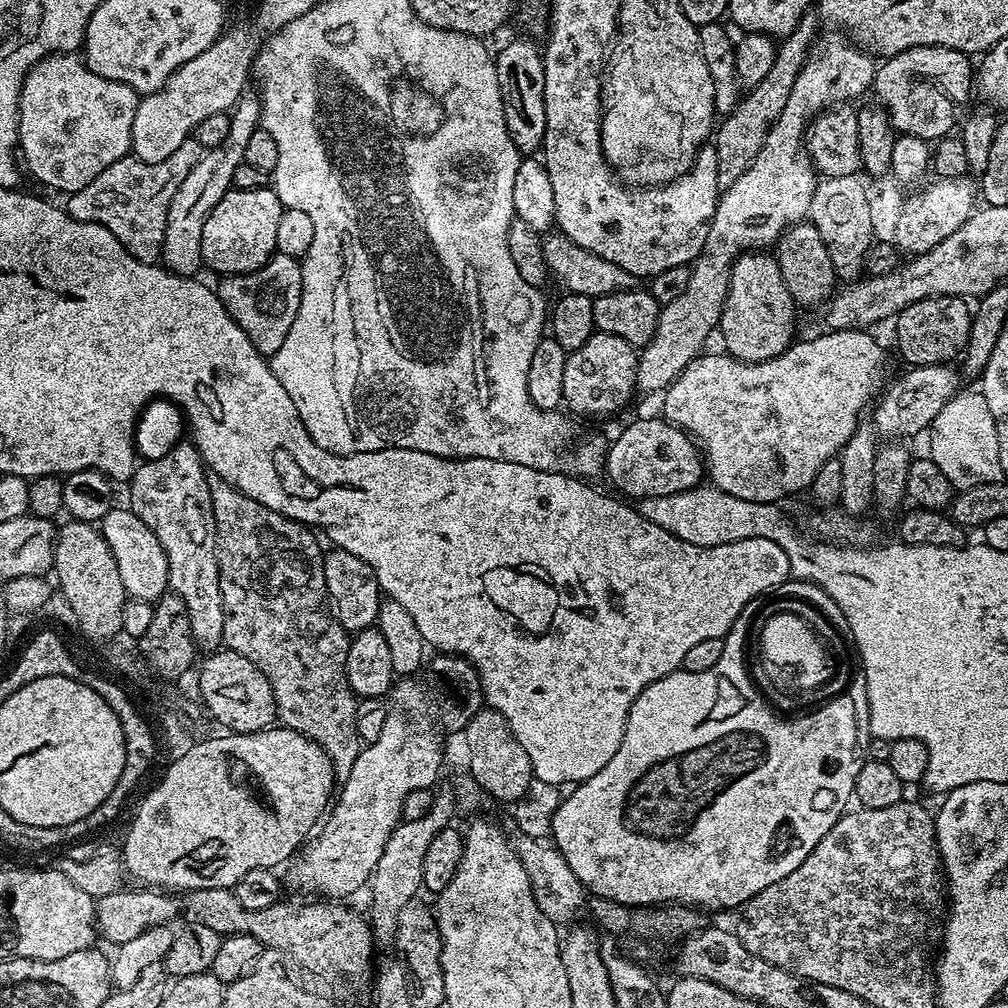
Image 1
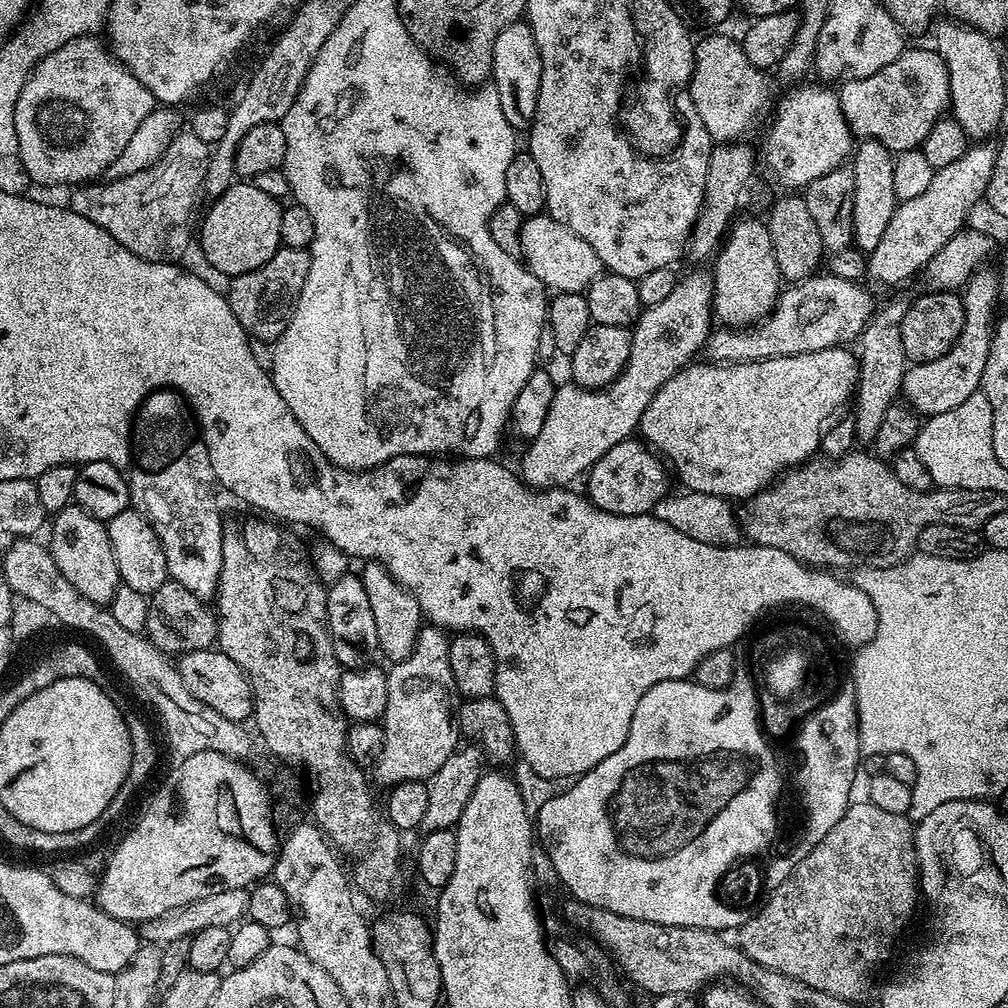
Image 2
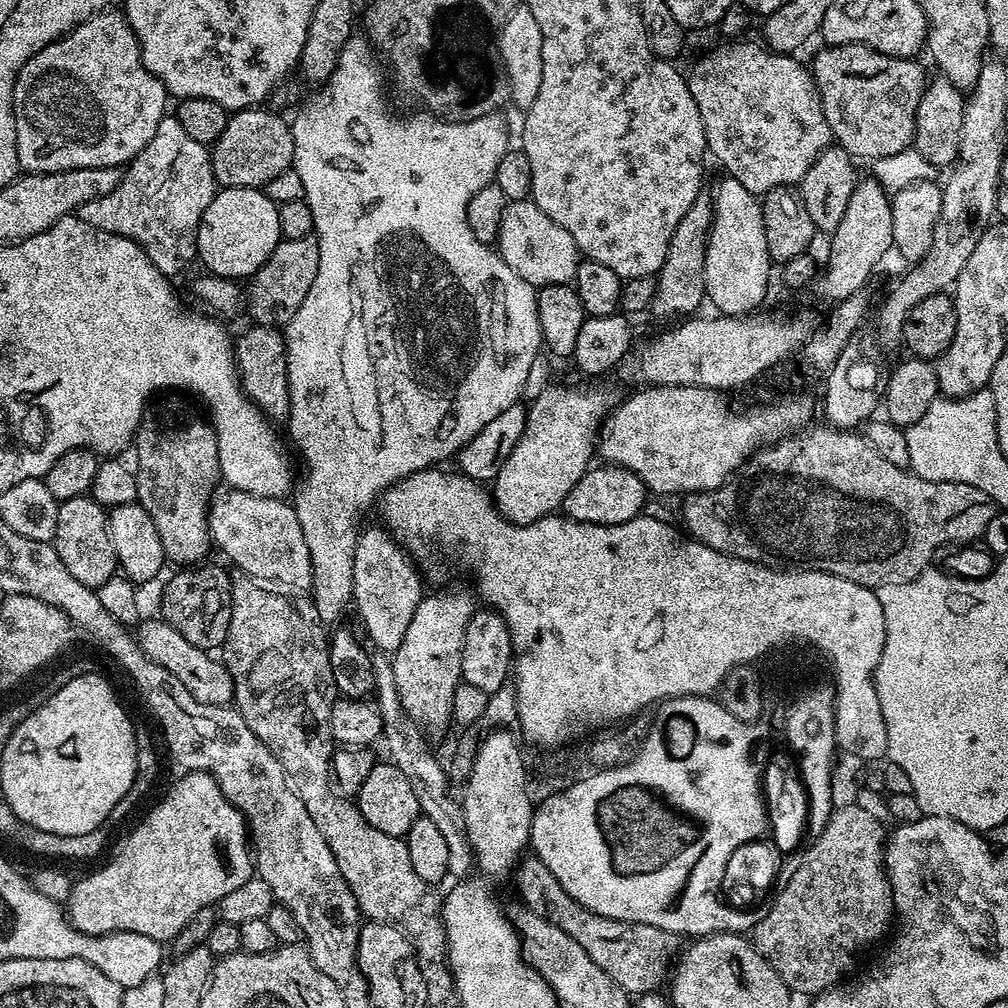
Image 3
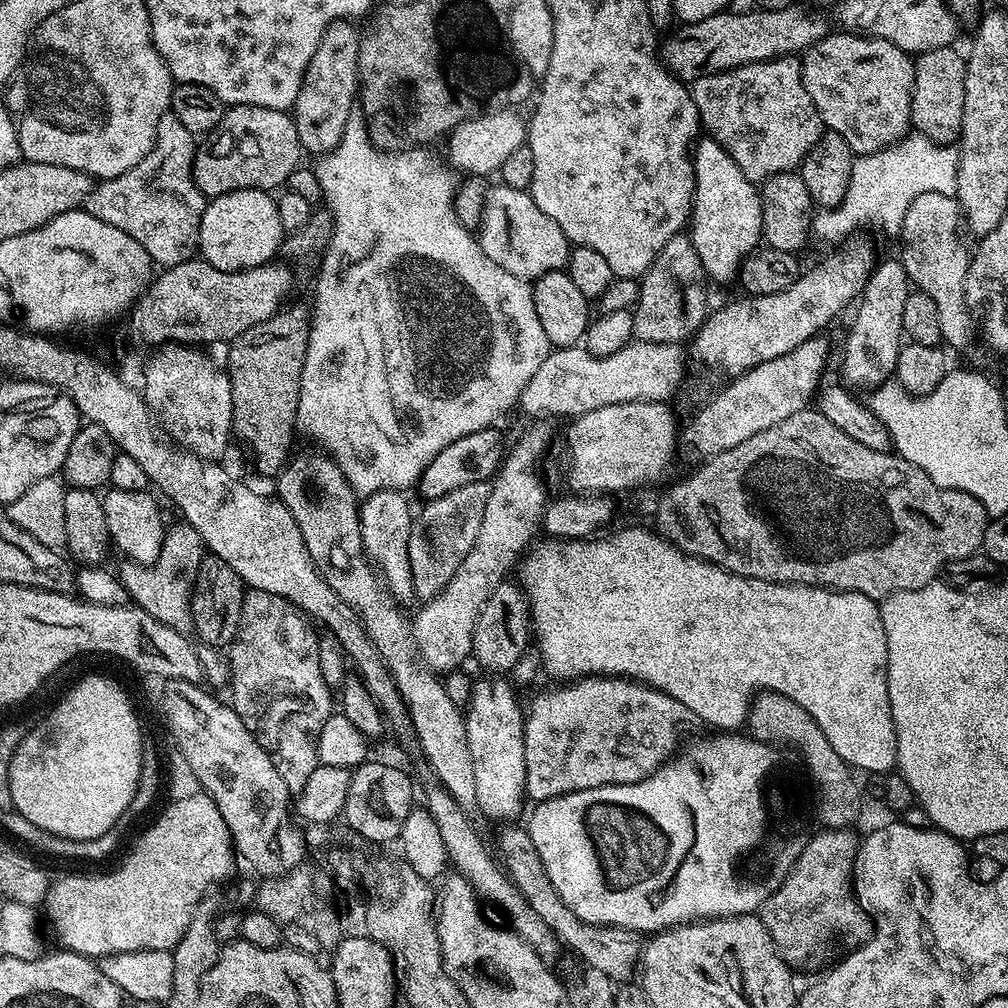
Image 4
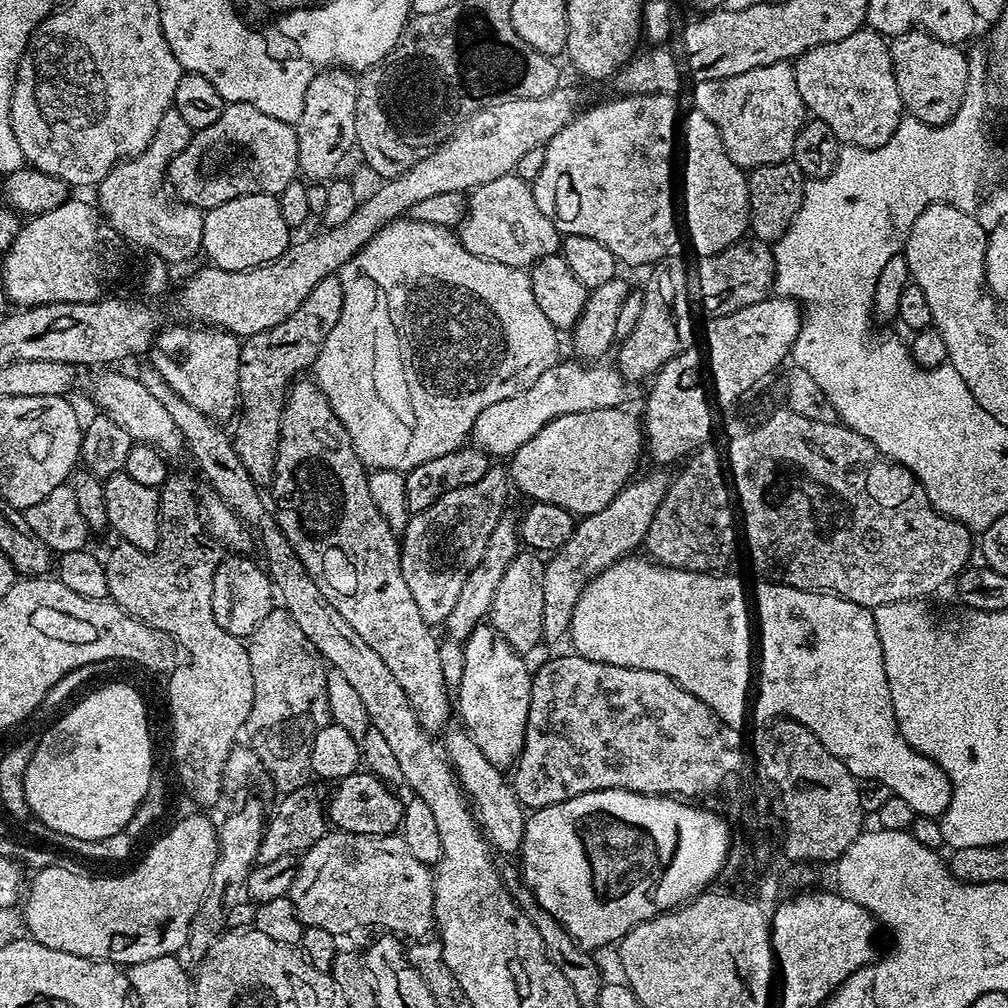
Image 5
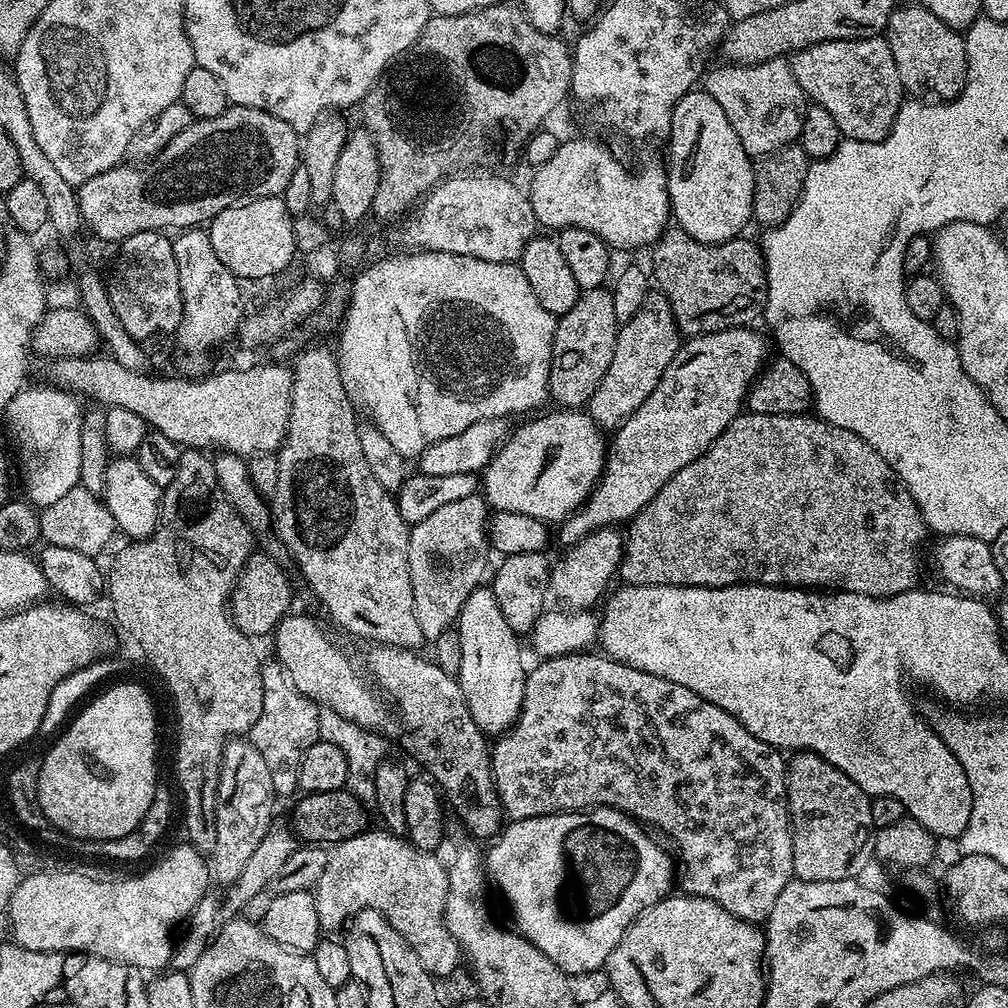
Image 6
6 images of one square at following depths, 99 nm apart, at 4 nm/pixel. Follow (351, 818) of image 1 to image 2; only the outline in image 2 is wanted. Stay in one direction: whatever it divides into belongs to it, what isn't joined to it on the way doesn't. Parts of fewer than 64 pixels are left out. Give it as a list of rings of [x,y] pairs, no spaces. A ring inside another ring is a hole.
[[[424,626],[420,629],[413,652],[406,658],[395,661],[387,669],[386,675],[386,710],[382,717],[384,729],[384,745],[382,754],[376,759],[374,771],[376,780],[385,786],[401,784],[407,780],[427,781],[454,754],[461,743],[462,733],[458,723],[458,704],[452,701],[457,695],[456,679],[450,670],[450,654],[448,653],[449,633],[435,626]]]

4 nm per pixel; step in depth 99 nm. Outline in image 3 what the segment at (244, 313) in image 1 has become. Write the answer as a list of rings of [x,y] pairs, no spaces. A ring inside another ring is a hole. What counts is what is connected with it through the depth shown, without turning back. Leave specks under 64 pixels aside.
[[[315,235],[293,240],[281,239],[280,245],[246,284],[246,312],[253,325],[267,328],[286,326],[302,306],[314,277],[318,275],[318,242]]]

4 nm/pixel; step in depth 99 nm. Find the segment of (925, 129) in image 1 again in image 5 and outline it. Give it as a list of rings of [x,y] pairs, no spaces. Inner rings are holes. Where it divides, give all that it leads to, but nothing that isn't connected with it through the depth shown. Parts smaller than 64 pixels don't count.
[[[861,30],[842,38],[842,42],[826,42],[806,50],[794,61],[798,92],[804,99],[804,107],[815,119],[826,122],[834,134],[838,134],[841,145],[858,148],[877,148],[886,142],[898,130],[905,115],[904,99],[898,90],[896,65],[892,62],[890,44],[879,32]]]

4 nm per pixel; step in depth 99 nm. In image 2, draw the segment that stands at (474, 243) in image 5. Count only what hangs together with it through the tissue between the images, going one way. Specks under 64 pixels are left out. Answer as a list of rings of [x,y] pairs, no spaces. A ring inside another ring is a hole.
[[[547,214],[529,216],[523,221],[520,228],[520,256],[524,267],[553,293],[584,292],[602,274],[600,259],[598,254],[594,254],[590,242],[582,242],[582,238],[578,238],[570,226]]]

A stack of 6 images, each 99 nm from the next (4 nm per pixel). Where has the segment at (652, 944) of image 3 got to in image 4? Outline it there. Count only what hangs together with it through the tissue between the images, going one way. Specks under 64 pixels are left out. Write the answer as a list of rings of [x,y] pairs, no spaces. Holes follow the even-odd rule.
[[[516,822],[505,824],[508,825],[500,832],[499,863],[502,865],[508,879],[512,881],[512,884],[515,885],[528,905],[538,914],[538,918],[542,918],[542,922],[546,922],[546,926],[550,926],[550,930],[556,936],[556,939],[563,942],[566,948],[569,948],[572,952],[577,952],[585,960],[583,963],[587,967],[594,970],[602,970],[602,974],[606,974],[614,982],[631,981],[640,963],[640,954],[642,951],[641,933],[632,932],[628,928],[602,928],[599,924],[582,922],[582,918],[578,918],[574,914],[574,910],[570,910],[570,906],[566,906],[566,902],[562,902],[562,898],[558,898],[558,894],[554,890],[554,886],[550,882],[550,878],[538,858],[538,850],[534,850],[534,838],[530,838],[527,827],[520,825],[519,828]]]

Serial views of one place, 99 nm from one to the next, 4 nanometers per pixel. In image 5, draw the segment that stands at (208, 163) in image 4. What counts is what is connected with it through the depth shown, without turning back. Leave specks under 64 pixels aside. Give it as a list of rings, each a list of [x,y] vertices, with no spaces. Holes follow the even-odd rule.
[[[228,104],[222,118],[218,118],[214,126],[193,131],[186,150],[182,150],[168,163],[166,180],[171,191],[172,188],[176,191],[177,201],[207,210],[222,206],[222,202],[230,202],[230,198],[242,198],[246,194],[279,197],[280,192],[286,190],[292,180],[297,179],[299,171],[298,138],[293,125],[278,118],[270,118],[270,114],[262,114],[262,110],[249,104]]]

